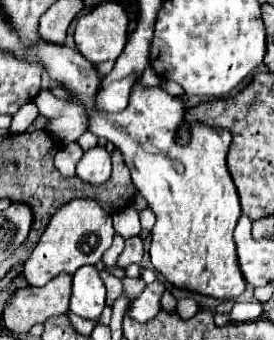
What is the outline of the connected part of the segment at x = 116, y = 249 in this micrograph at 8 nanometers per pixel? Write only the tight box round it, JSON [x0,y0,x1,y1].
[103,233,123,267]

